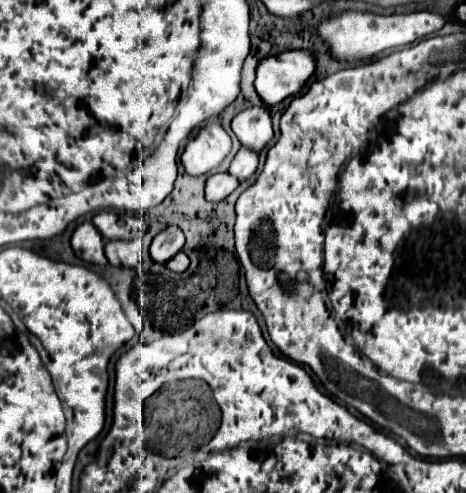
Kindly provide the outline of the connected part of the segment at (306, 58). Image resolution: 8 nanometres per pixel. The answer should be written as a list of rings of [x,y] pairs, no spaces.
[[[289,50],[261,60],[257,66],[255,90],[265,104],[277,104],[297,94],[315,70],[311,52]]]

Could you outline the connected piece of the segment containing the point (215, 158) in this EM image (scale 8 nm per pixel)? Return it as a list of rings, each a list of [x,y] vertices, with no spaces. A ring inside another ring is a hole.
[[[211,120],[199,130],[193,142],[187,142],[185,152],[181,154],[181,162],[187,174],[201,176],[217,168],[225,160],[229,150],[231,136],[217,120]]]

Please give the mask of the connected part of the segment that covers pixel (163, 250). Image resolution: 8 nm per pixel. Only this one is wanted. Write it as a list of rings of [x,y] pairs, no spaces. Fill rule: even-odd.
[[[169,226],[159,232],[151,242],[151,258],[153,262],[167,264],[185,244],[185,236],[177,226]]]

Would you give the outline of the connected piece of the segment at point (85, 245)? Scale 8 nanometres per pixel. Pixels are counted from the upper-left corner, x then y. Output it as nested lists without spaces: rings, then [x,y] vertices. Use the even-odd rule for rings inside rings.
[[[83,222],[75,228],[73,236],[71,236],[71,248],[73,252],[85,260],[85,262],[93,262],[93,264],[107,264],[107,258],[103,254],[103,236],[97,232],[97,228],[93,228],[91,222]]]

